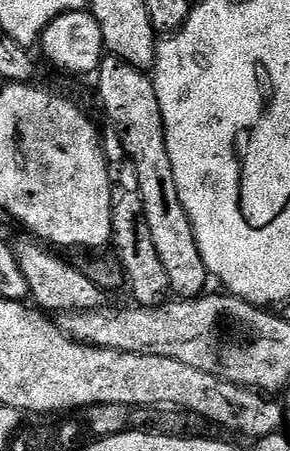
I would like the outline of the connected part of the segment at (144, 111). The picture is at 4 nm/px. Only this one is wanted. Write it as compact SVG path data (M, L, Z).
M114 58L104 59L99 65L97 79L99 79L99 100L103 103L103 112L111 119L110 127L119 135L119 141L123 143L123 155L127 157L130 167L135 169L135 177L139 183L139 197L145 210L145 222L149 222L149 234L153 238L153 246L157 246L157 255L161 258L161 266L167 275L170 291L176 292L176 297L183 300L194 300L204 295L203 287L209 283L207 268L203 265L197 242L193 234L193 228L187 217L185 206L180 202L177 194L177 182L173 178L173 170L169 162L169 150L165 146L165 134L163 133L163 119L161 118L161 106L157 102L155 85L147 80L142 71L131 68L122 61Z

